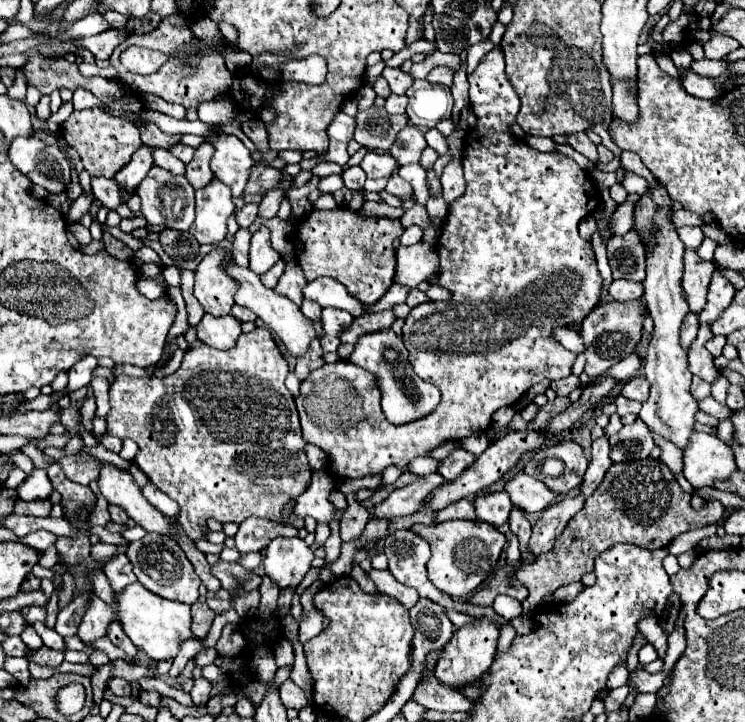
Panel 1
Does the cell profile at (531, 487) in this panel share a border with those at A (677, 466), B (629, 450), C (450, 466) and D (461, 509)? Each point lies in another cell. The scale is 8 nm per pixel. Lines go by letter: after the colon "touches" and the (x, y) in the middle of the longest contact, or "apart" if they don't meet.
A: apart
B: apart
C: apart
D: apart

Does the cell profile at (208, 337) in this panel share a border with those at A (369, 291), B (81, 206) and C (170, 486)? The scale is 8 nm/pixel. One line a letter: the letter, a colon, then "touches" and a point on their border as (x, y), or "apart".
A: apart
B: apart
C: touches (222, 349)

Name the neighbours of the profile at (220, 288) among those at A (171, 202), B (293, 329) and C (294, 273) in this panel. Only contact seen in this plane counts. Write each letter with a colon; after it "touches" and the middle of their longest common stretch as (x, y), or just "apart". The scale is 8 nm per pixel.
A: apart
B: touches (233, 279)
C: apart

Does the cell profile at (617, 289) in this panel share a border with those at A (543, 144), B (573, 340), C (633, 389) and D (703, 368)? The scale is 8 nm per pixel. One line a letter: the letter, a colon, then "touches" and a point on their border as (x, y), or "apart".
A: apart
B: apart
C: apart
D: apart

